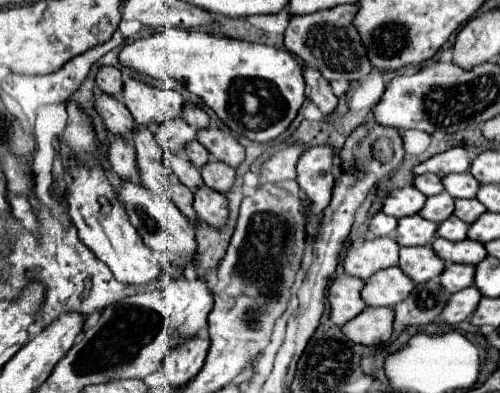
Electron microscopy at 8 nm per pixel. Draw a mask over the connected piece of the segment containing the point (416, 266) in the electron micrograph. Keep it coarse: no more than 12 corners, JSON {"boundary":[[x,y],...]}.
{"boundary":[[401,247],[399,269],[415,283],[441,275],[431,247]]}

